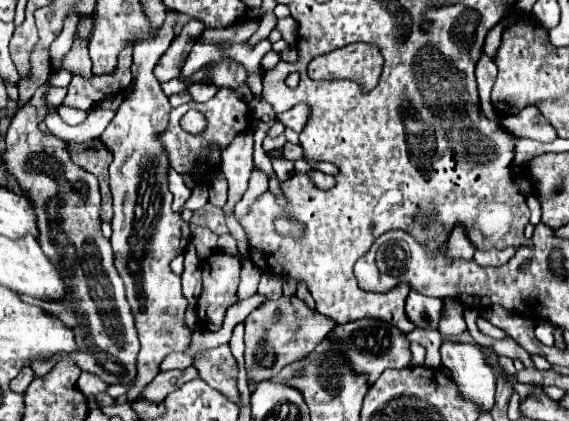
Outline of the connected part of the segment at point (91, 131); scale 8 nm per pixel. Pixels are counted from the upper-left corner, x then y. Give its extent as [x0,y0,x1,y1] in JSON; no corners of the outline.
[46,109,114,143]

